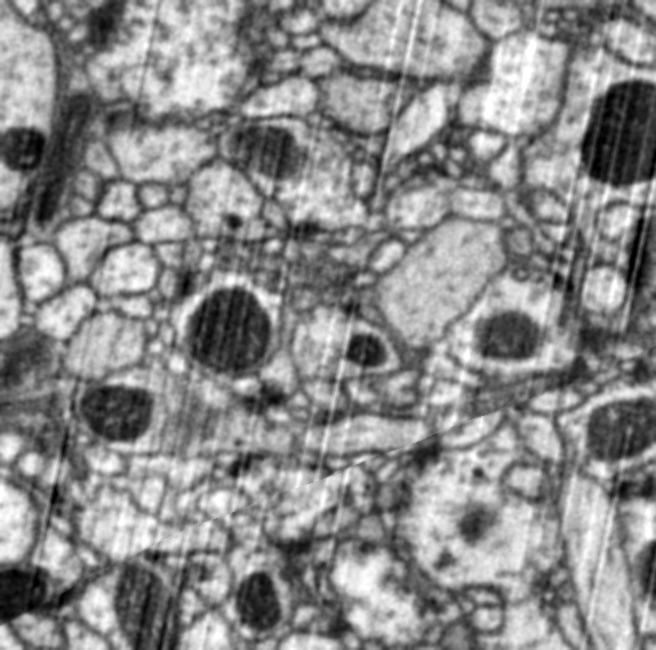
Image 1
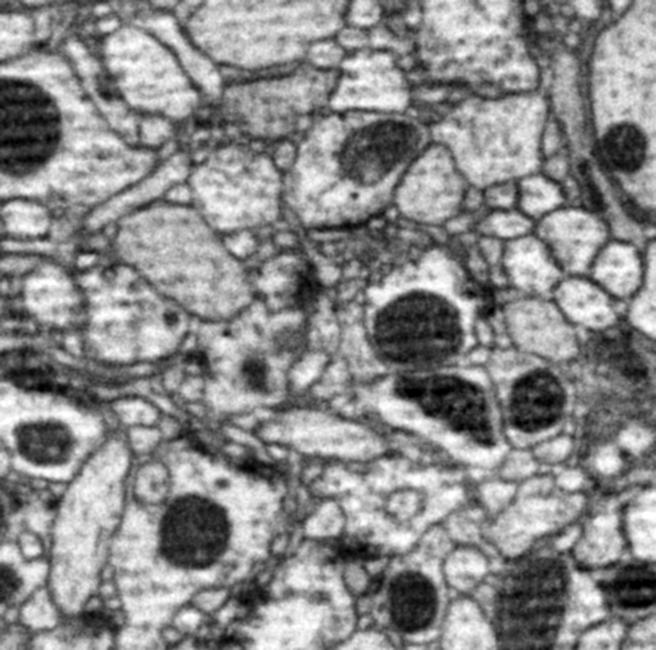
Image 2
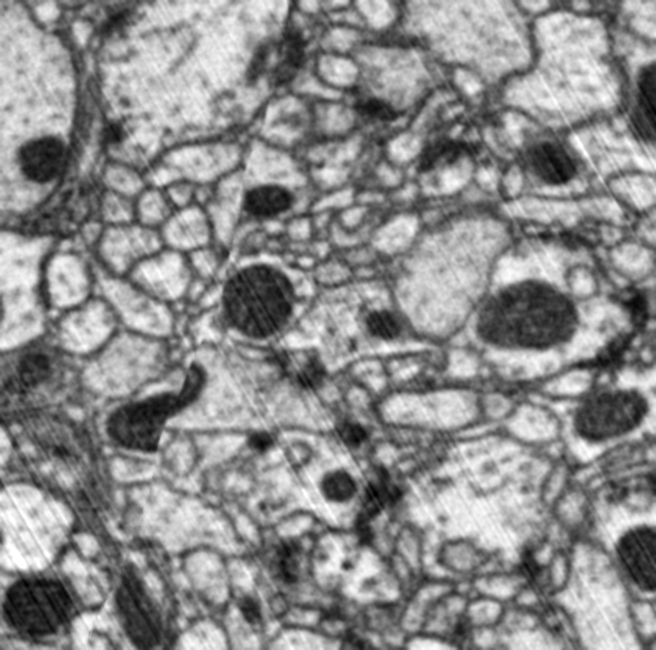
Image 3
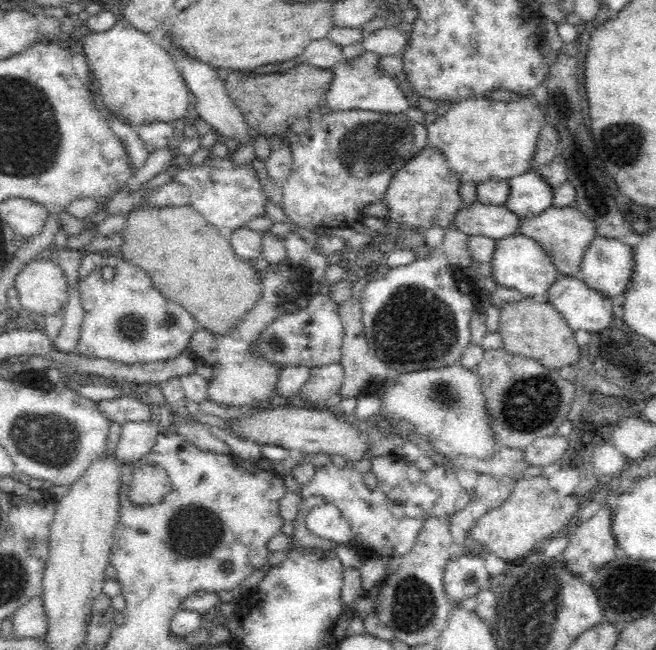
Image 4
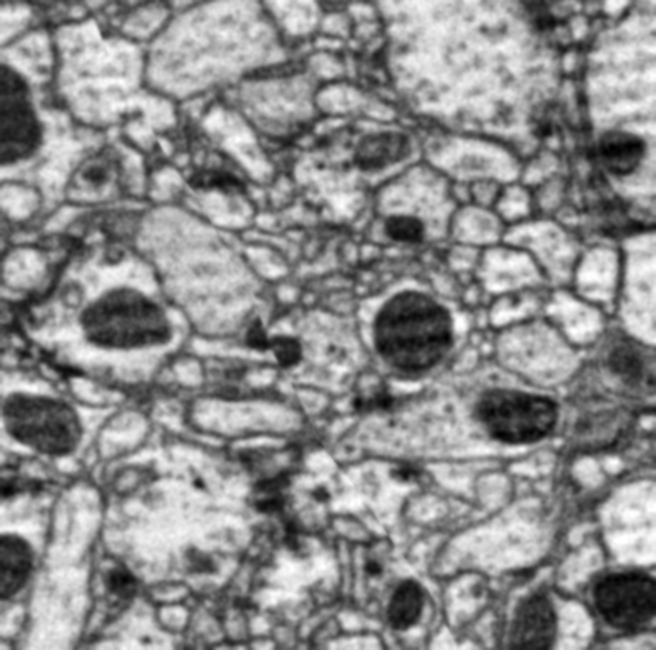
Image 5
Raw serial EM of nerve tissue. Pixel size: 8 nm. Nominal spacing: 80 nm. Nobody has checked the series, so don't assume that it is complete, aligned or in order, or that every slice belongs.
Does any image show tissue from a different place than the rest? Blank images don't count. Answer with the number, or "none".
none

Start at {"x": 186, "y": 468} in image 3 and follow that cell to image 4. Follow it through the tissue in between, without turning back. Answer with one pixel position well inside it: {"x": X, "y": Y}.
{"x": 492, "y": 490}

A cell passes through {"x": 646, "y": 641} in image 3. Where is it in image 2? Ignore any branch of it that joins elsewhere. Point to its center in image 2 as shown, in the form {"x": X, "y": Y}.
{"x": 36, "y": 615}

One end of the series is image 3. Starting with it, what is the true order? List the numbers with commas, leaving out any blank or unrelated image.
3, 5, 1, 4, 2

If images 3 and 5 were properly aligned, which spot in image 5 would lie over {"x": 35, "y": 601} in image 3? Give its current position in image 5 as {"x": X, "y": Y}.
{"x": 621, "y": 594}

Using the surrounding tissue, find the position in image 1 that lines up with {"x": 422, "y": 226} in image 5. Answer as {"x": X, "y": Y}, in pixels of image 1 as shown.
{"x": 223, "y": 223}

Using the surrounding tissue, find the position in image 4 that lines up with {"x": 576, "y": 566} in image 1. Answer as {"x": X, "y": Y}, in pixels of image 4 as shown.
{"x": 95, "y": 573}

